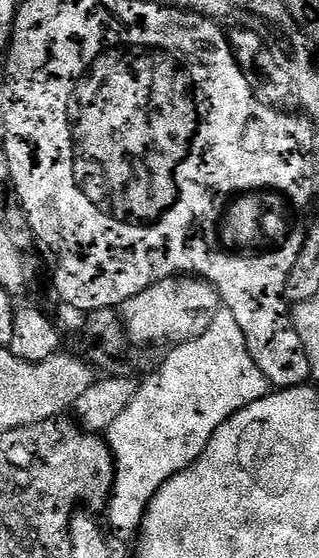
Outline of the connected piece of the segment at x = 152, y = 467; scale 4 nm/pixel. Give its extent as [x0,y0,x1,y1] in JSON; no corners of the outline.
[107,311,271,536]

